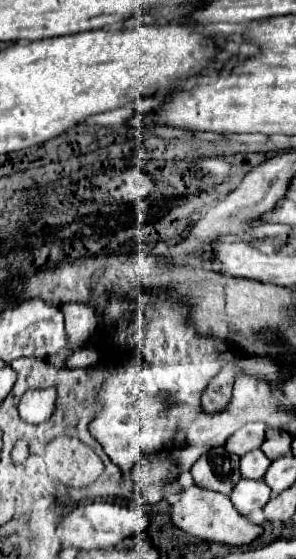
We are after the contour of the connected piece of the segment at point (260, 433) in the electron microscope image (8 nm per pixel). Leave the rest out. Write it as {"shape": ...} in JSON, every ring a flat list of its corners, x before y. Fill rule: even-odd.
{"shape":[[246,423,242,429,238,429,230,439,226,441,226,449,236,455,244,455,252,449,258,449,264,441,264,423]]}

